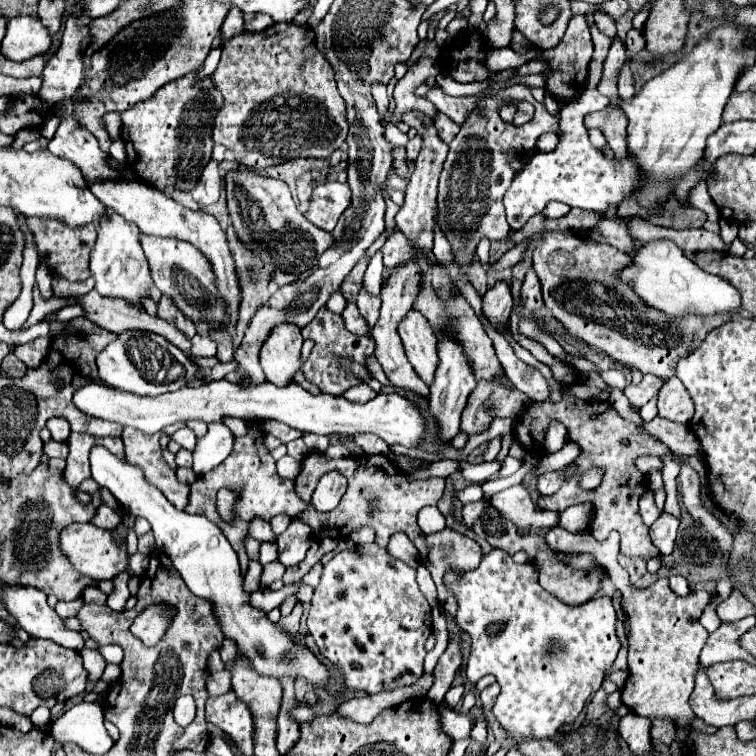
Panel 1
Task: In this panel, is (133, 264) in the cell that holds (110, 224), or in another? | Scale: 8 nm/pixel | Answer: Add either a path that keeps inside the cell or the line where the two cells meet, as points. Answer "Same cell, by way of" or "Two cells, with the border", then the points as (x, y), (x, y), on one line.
Same cell, by way of (117, 247)

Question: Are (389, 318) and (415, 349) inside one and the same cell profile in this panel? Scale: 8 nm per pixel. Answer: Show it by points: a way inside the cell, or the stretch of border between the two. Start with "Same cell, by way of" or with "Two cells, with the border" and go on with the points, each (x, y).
Two cells, with the border (412, 309), (400, 322), (399, 335), (409, 363), (413, 366), (413, 371), (416, 371), (416, 374), (429, 387)

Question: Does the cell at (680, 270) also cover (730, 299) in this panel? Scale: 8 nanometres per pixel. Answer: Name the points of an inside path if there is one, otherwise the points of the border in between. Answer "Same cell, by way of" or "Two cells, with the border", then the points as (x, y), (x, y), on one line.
Same cell, by way of (705, 291)

